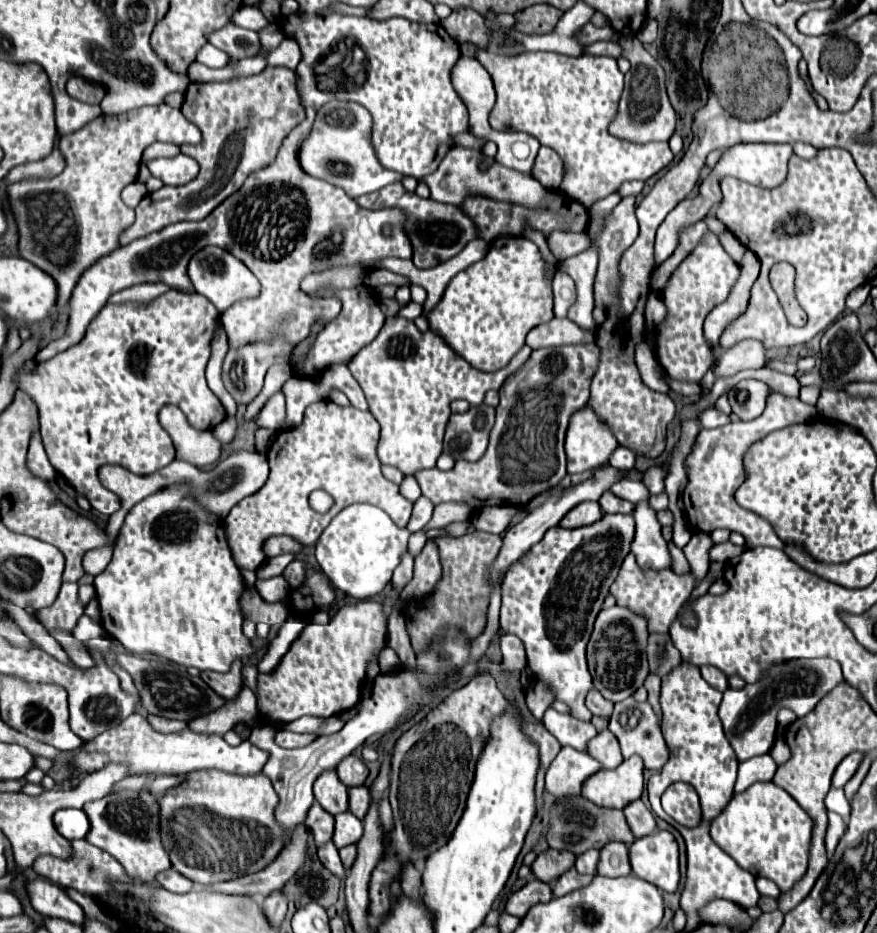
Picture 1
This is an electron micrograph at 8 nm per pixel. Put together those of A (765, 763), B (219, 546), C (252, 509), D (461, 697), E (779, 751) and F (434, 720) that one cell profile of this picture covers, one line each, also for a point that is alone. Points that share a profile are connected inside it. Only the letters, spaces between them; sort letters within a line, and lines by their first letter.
A
B
C
D F
E

